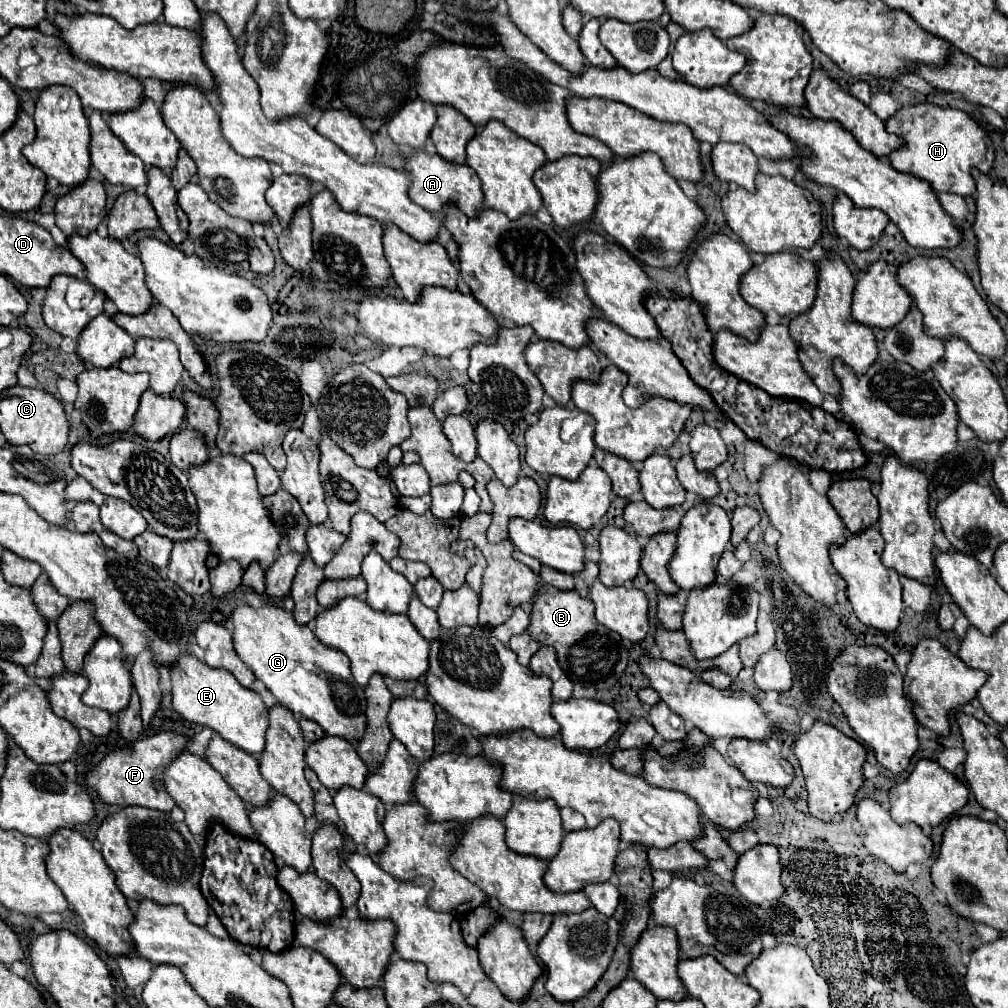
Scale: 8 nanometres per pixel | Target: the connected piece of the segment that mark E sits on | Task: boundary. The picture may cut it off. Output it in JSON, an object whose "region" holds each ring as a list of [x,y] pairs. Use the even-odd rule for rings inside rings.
{"region":[[[190,653],[178,657],[170,667],[172,675],[172,707],[188,721],[206,725],[220,733],[232,745],[238,745],[250,755],[260,755],[264,749],[264,731],[268,727],[268,709],[260,695],[242,687],[236,677],[224,669],[212,669]]]}

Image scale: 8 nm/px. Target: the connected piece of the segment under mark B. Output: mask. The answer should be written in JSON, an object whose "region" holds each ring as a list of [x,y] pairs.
{"region":[[[540,585],[530,609],[528,635],[540,645],[552,645],[556,649],[560,667],[572,683],[592,689],[610,689],[618,681],[616,663],[622,639],[596,621],[592,601],[580,597],[574,589],[560,591],[552,585]]]}

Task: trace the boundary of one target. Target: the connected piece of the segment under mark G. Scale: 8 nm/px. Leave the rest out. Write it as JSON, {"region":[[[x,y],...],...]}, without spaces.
{"region":[[[238,605],[232,611],[228,621],[232,625],[236,655],[242,659],[244,665],[252,669],[256,679],[260,679],[284,707],[288,707],[298,717],[316,721],[328,735],[338,735],[348,741],[362,739],[364,727],[366,727],[366,715],[364,715],[366,699],[364,699],[362,687],[354,685],[354,679],[350,673],[350,661],[342,651],[322,645],[306,625],[298,625],[292,613],[276,605],[262,605],[258,609],[250,605]]]}

